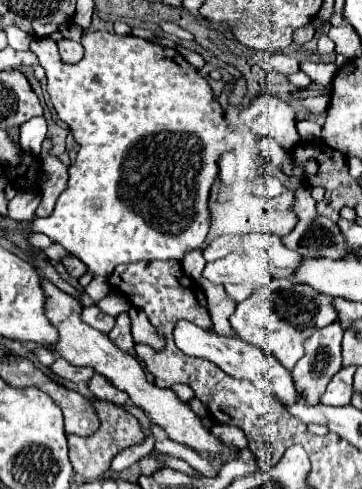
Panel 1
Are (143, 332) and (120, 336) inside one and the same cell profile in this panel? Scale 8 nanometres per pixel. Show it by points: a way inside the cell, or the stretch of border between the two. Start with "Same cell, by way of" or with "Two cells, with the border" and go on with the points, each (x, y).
Two cells, with the border (129, 313), (129, 317), (131, 320), (131, 331), (135, 344)

